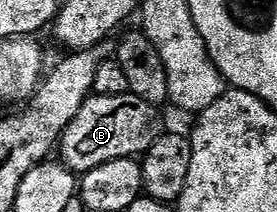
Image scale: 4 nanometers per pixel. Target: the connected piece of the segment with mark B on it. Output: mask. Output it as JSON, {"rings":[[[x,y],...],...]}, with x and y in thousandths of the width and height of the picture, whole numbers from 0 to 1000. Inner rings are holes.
{"rings":[[[336,448],[310,467],[300,514],[242,590],[220,632],[213,750],[253,807],[303,816],[419,750],[495,750],[560,684],[560,665],[588,632],[581,538],[570,509],[484,448],[430,458],[357,458]]]}

